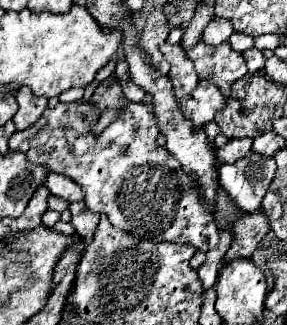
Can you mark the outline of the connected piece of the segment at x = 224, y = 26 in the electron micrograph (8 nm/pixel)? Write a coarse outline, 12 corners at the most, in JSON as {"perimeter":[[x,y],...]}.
{"perimeter":[[212,19],[202,31],[210,45],[228,41],[234,33],[232,23]]}

